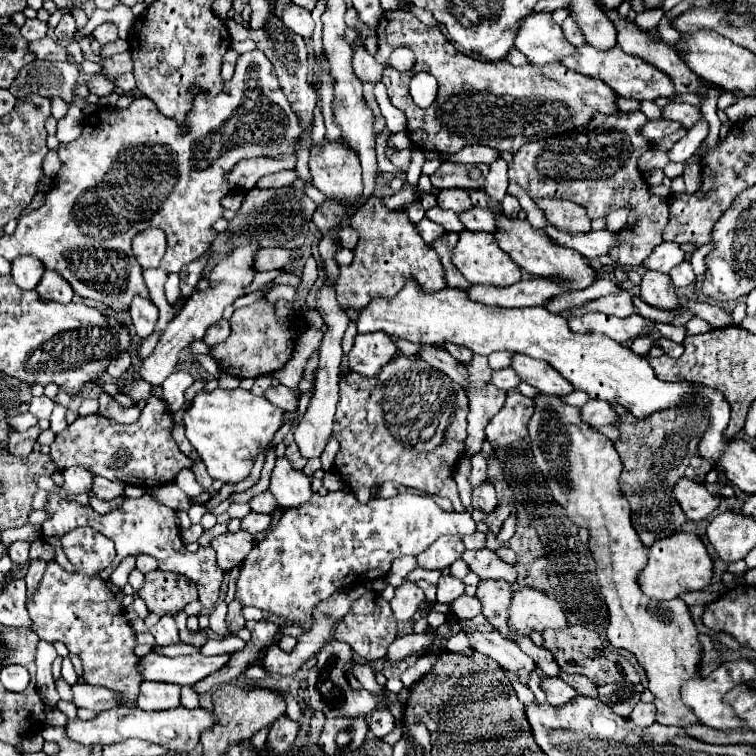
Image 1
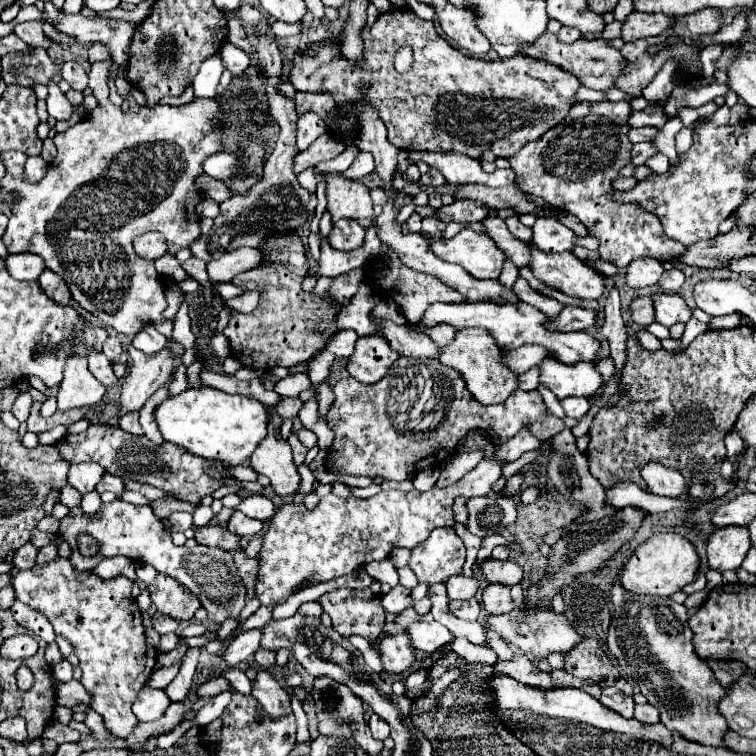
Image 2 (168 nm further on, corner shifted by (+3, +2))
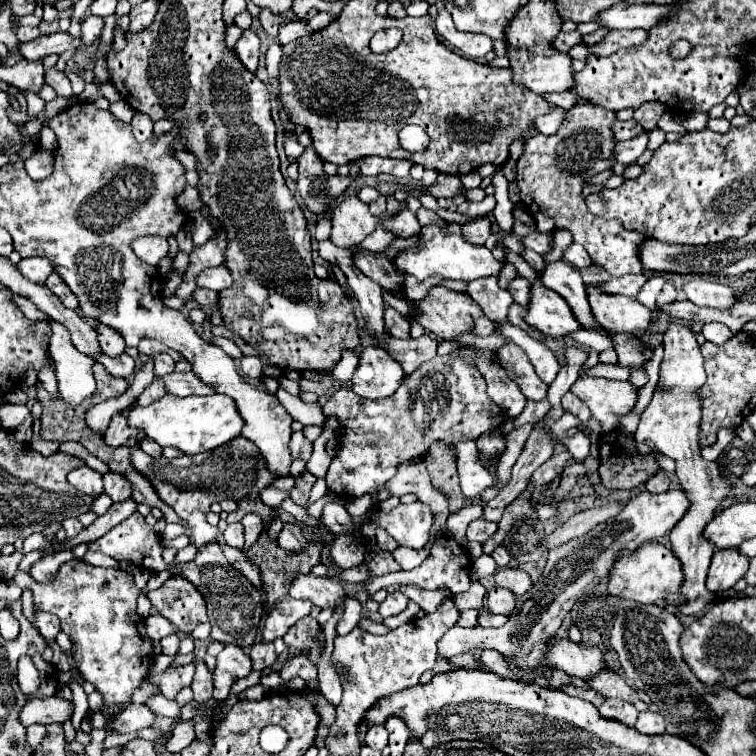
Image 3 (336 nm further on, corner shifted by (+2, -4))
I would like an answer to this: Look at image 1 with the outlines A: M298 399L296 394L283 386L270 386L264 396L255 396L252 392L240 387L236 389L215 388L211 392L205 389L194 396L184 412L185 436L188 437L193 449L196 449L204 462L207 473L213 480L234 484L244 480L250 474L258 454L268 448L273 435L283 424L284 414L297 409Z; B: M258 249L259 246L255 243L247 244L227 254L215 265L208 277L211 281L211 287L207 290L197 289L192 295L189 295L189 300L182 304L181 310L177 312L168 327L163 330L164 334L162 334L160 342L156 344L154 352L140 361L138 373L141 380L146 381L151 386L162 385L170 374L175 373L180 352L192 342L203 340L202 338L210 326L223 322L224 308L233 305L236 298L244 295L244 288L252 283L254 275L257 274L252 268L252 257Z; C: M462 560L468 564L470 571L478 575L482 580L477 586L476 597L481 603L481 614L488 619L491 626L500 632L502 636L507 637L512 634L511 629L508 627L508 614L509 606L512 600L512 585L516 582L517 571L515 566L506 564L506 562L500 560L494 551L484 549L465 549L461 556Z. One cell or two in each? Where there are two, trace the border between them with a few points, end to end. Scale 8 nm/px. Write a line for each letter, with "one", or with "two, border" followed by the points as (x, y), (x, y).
A: two, border (262, 397), (268, 399), (285, 412)
B: one
C: two, border (482, 580), (491, 578), (503, 579), (510, 585)

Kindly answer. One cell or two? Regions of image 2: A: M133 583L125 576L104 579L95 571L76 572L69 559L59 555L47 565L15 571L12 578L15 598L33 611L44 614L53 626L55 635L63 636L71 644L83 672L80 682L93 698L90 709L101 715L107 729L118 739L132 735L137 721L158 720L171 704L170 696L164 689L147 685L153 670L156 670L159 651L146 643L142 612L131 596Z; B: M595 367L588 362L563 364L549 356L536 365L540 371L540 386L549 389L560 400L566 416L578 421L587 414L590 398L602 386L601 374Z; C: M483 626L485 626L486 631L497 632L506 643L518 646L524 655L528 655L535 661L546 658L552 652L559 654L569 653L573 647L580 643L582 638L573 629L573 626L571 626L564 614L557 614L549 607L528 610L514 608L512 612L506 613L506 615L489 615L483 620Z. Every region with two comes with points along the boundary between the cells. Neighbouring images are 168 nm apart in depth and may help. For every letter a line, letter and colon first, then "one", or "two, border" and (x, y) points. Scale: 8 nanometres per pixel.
A: two, border (146, 685), (138, 692), (131, 707), (132, 713), (138, 720)
B: two, border (589, 399), (583, 396), (567, 396), (560, 401)
C: one

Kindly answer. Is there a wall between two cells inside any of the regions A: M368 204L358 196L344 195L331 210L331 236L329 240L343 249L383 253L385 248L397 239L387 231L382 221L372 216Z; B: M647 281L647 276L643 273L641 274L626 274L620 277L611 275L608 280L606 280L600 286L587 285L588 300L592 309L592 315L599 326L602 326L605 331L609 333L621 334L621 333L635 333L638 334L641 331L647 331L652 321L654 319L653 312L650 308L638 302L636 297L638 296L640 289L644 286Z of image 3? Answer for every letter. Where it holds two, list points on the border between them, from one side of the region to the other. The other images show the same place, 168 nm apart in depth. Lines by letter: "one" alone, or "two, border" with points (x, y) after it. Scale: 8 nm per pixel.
A: two, border (379, 221), (373, 232), (353, 249)
B: two, border (598, 288), (601, 288), (606, 293), (635, 297)

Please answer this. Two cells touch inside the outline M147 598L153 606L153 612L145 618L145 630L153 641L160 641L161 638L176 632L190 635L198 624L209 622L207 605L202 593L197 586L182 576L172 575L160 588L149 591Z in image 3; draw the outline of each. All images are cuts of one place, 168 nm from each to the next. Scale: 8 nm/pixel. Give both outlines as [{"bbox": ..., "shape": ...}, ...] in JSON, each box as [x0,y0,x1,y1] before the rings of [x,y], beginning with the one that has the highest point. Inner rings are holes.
[{"bbox":[147,575,209,635],"shape":[[[172,575],[160,588],[149,591],[147,598],[153,611],[167,618],[176,632],[190,635],[198,624],[209,622],[202,593],[182,576]]]},{"bbox":[145,611,176,641],"shape":[[[154,611],[145,618],[145,630],[153,641],[160,641],[161,638],[176,633],[175,626],[167,618]]]}]

